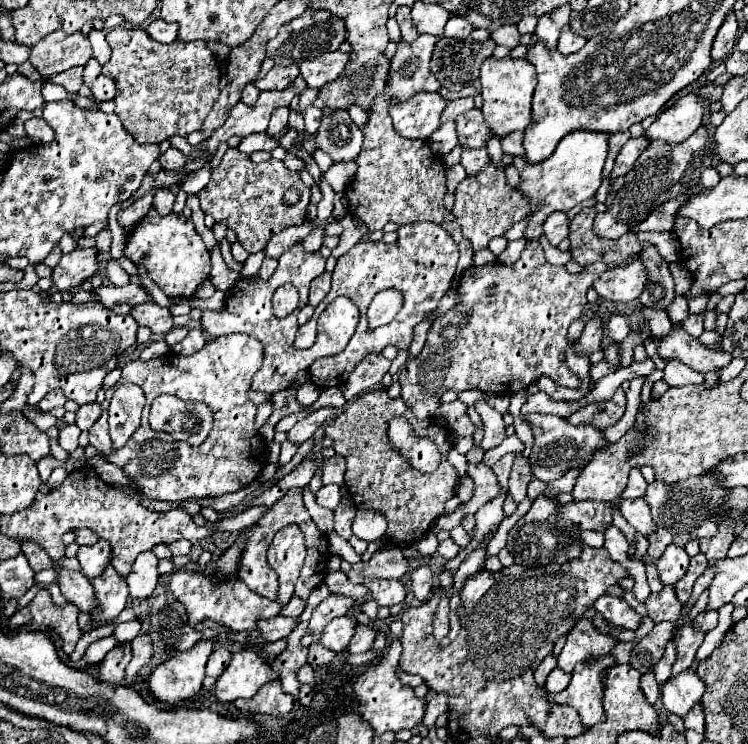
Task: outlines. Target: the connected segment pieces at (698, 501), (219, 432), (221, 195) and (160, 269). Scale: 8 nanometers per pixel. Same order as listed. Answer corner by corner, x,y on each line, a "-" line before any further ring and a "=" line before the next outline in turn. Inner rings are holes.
702,474
702,476
692,476
682,482
652,482
646,490
644,500
648,502
652,510
652,520
656,524
656,530
648,534
648,556
652,560
658,560
664,554
664,548
668,544
678,544
686,546
690,540
700,540
700,538
712,538
718,530
718,506
722,504
722,498
726,498
726,490
718,486
718,476
712,474
=
228,334
228,336
218,336
208,340
208,344
190,354
190,356
178,356
178,354
166,354
162,358
154,358
148,362
142,360
132,360
126,362
122,366
122,376
118,382
132,382
138,384
144,394
146,394
146,404
144,404
144,414
142,414
142,424
138,428
138,432
130,438
130,442
120,448
114,450
110,436
108,436
108,402
110,402
110,394
112,390
106,392
106,400
102,402
102,416
98,418
98,422
90,428
90,446
94,446
96,450
104,452
108,456
108,460
116,466
120,466
128,476
132,476
138,486
142,488
144,496
148,500
188,500
188,498
218,498
230,492
240,490
242,486
248,486
250,482
254,482
264,464
268,462
268,452
266,452
266,442
254,428
254,418
256,418
256,406
250,402
248,398
248,390
252,384
252,376
260,370
262,366
262,342
258,342
256,338
250,338
246,334
-
160,394
174,394
186,402
198,400
198,402
206,402
212,412
214,412
214,428
208,434
208,440
202,446
188,446
186,442
176,442
170,434
164,432
156,432
150,428
148,424
148,412
150,412
150,404
156,396
=
230,148
226,150
222,162
212,170
212,178
204,190
198,192
200,208
204,214
210,214
216,222
226,224
238,236
238,242
248,252
260,252
266,248
268,240
282,232
288,226
298,226
306,220
306,206
310,202
310,188
302,184
300,172
288,170
282,160
266,160
254,164
248,154
-
298,188
302,198
296,206
286,206
282,196
286,190
=
150,208
146,218
132,230
126,256
134,264
144,266
150,278
168,296
192,298
196,288
210,276
210,252
204,246
200,234
194,230
192,220
186,220
182,214
160,216
154,208

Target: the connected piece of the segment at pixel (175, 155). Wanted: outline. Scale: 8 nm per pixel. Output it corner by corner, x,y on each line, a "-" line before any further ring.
170,148
160,156
160,164
166,172
180,172
186,166
186,156
180,150

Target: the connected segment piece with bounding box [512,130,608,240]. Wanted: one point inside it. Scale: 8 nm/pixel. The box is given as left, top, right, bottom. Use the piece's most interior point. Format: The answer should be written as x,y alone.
573,173

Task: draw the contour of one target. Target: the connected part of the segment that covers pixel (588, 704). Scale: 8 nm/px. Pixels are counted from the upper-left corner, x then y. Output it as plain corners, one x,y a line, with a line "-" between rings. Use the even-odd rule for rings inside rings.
612,654
582,662
582,666
574,668
568,688
558,694
548,694
548,700
576,708
582,724
588,728
604,722
604,674
612,666
616,666
616,658

